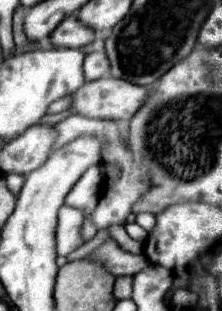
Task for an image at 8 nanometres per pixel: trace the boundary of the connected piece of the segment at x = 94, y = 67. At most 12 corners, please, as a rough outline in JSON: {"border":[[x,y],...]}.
{"border":[[104,51],[88,53],[84,59],[86,81],[96,81],[110,73]]}

